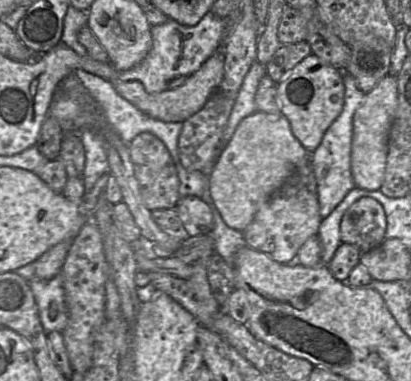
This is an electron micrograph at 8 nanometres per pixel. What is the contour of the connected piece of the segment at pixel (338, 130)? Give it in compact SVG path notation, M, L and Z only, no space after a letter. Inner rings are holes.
M344 74L345 85L344 107L339 117L327 129L321 144L313 151L311 168L316 178L320 215L327 218L342 202L346 195L356 187L352 175L351 154L353 141L353 116L357 109L362 107L366 95L357 85L356 80L349 74Z

